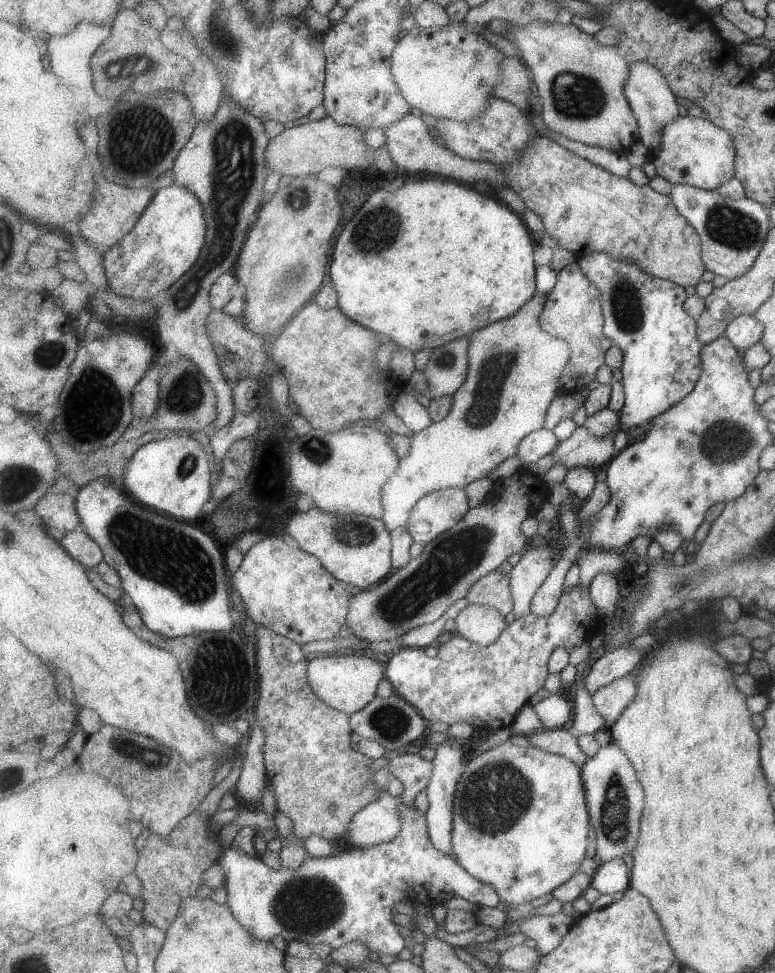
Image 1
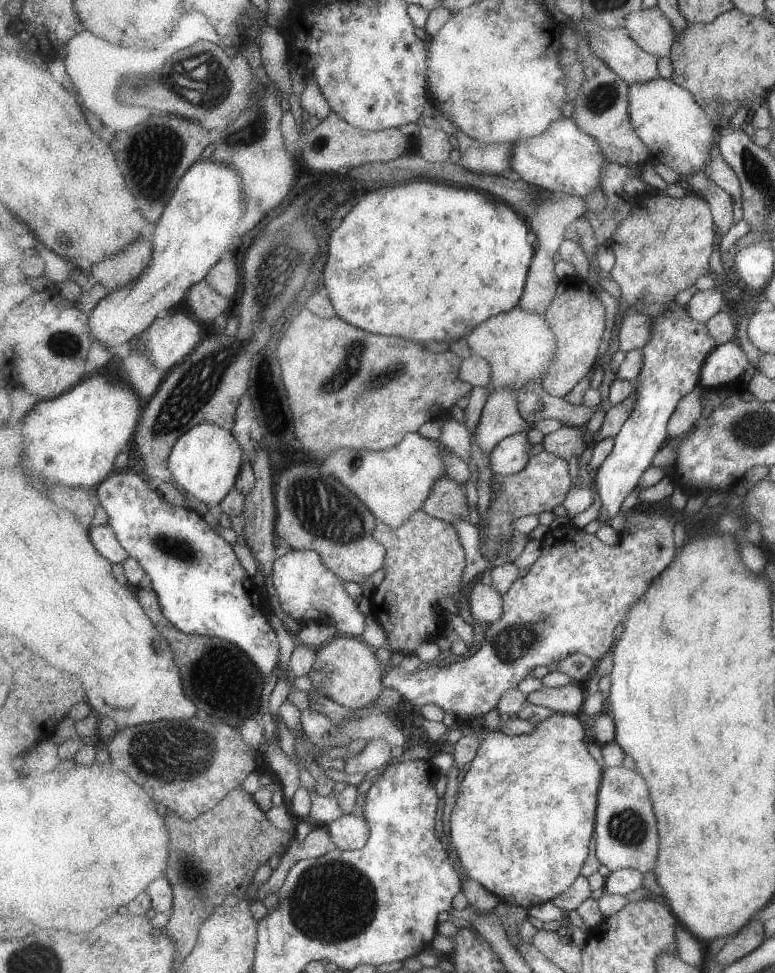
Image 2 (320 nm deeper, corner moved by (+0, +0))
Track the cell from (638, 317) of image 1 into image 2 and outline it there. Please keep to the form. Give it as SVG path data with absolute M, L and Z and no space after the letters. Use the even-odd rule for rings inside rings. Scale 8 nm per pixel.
M678 300L671 302L671 308L665 315L657 317L652 323L652 339L643 348L645 355L644 367L641 374L635 382L635 393L638 394L638 401L634 408L633 414L629 420L625 422L621 432L615 437L615 444L604 460L604 462L592 474L597 487L597 494L602 498L602 524L607 524L610 518L615 514L621 514L621 506L625 502L625 498L637 488L641 476L649 470L649 466L653 464L655 454L664 447L671 438L668 431L668 424L672 414L677 410L677 405L681 398L688 392L691 392L696 386L700 385L702 368L704 367L706 358L716 350L718 346L711 338L706 323L700 323L693 320L688 313L687 307L681 306Z

